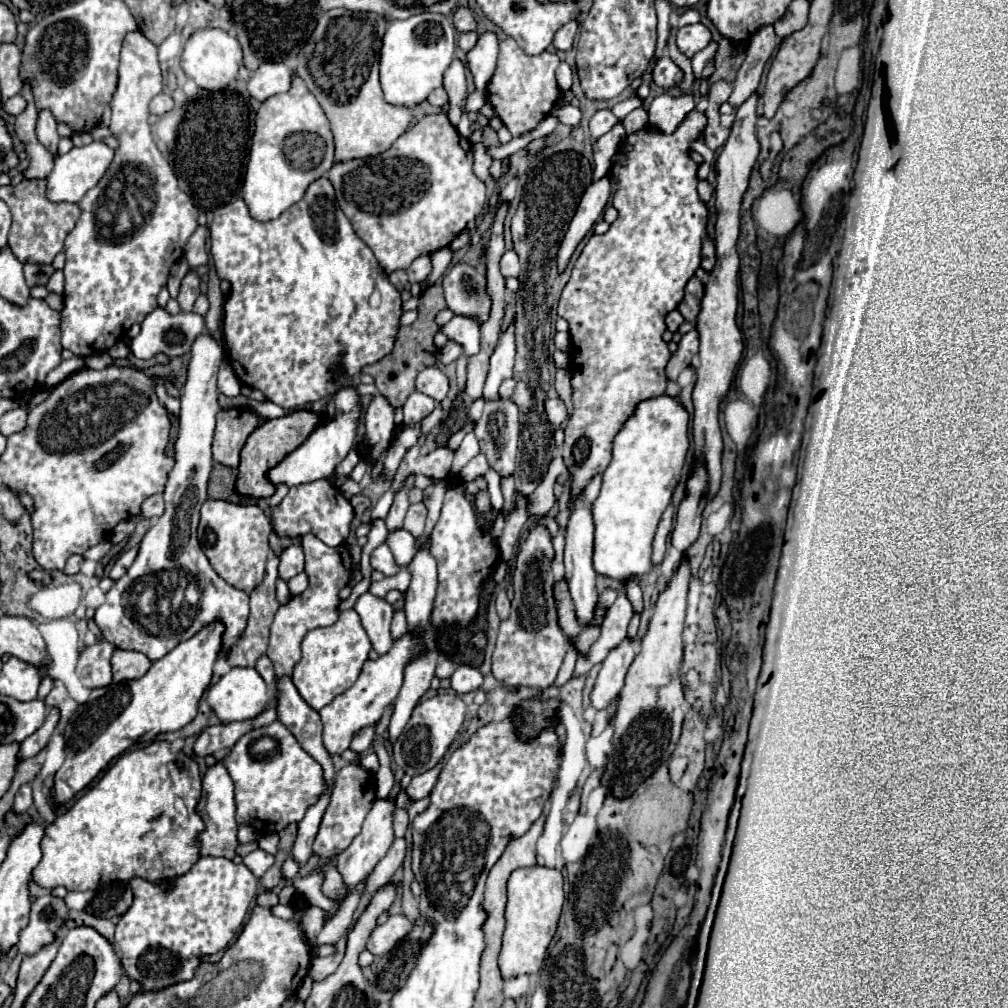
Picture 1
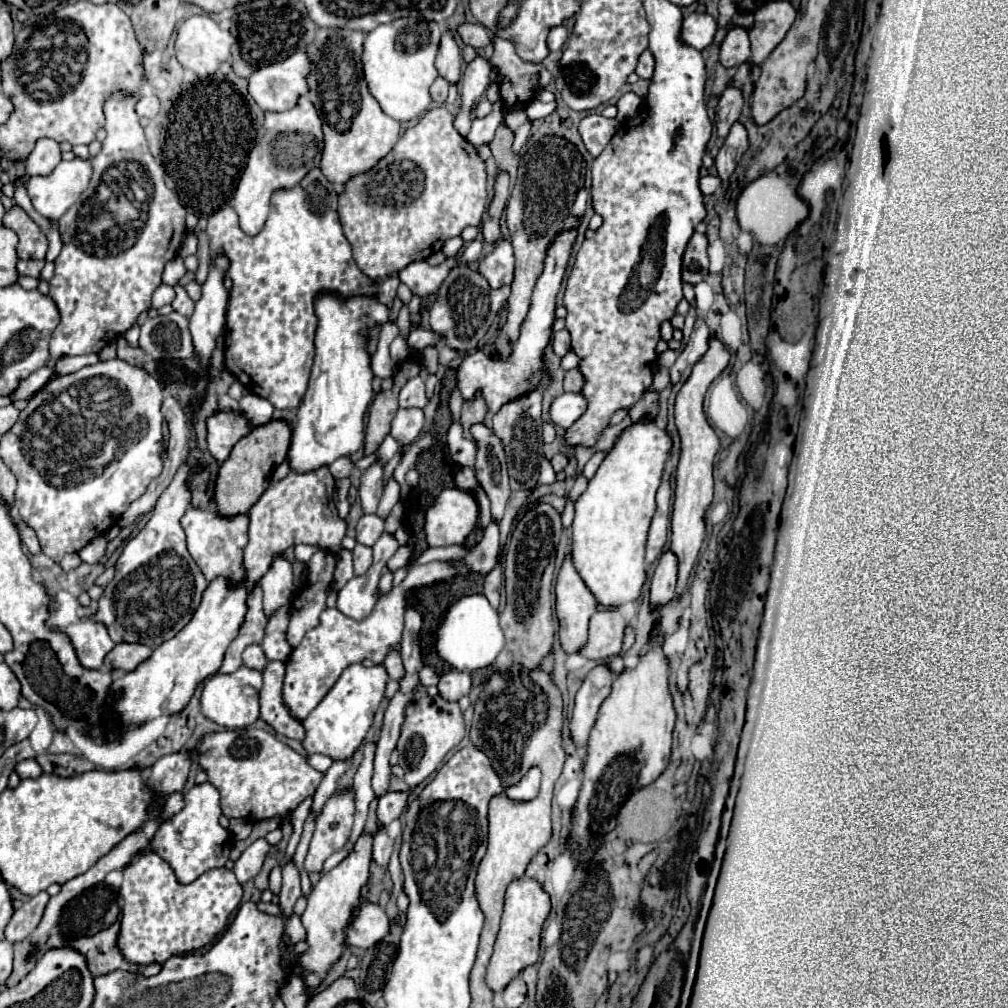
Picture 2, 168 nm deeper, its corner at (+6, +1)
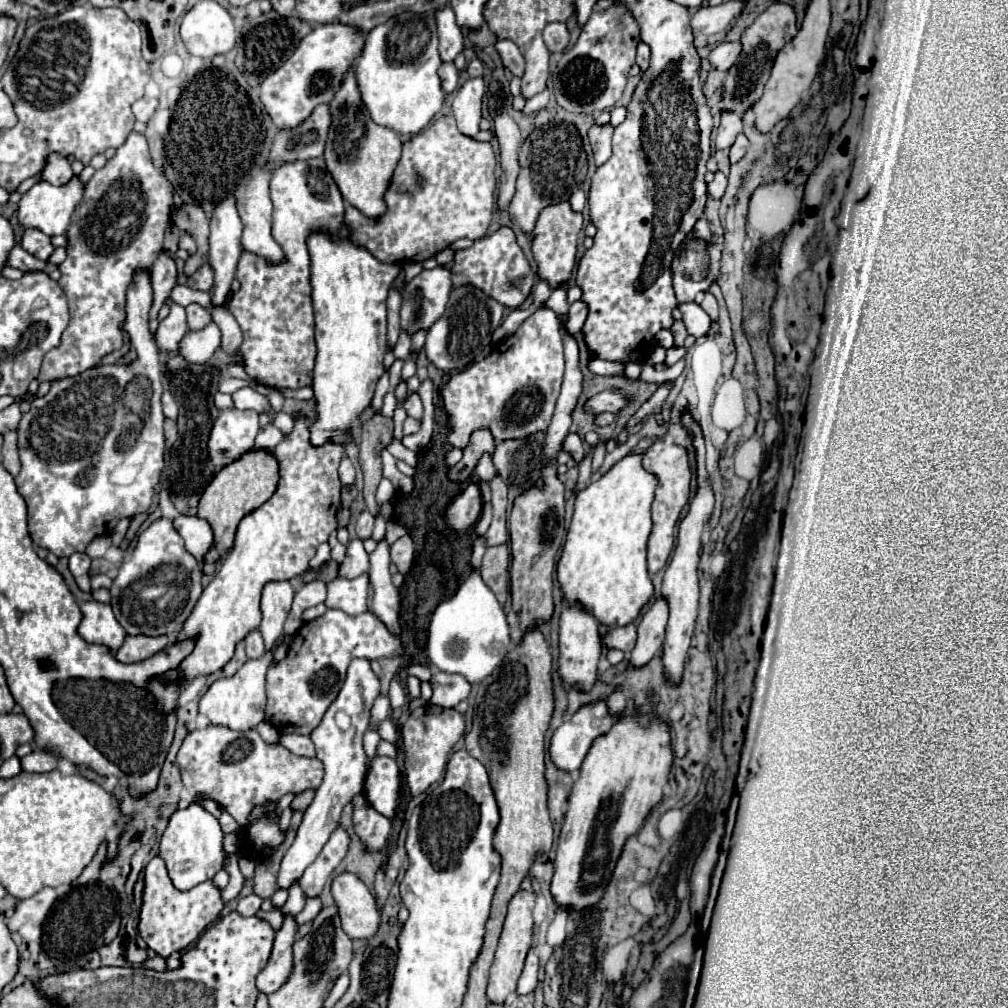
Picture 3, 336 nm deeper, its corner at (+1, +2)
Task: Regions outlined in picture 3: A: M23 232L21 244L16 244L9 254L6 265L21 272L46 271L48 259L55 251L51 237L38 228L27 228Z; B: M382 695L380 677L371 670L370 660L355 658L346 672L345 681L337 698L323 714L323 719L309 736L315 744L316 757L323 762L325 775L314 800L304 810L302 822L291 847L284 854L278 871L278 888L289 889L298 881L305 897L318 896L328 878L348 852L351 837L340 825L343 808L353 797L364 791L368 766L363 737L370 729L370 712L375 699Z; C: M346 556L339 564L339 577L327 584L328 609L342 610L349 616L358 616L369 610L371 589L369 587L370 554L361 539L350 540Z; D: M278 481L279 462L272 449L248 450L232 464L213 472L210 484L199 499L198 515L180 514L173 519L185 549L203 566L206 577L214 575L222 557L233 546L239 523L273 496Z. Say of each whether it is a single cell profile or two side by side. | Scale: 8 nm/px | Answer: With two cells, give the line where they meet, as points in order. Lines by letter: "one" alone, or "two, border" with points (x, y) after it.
A: two, border (19, 245), (32, 255), (47, 262)
B: two, border (339, 825), (330, 833), (328, 839), (316, 857), (304, 869), (298, 881)
C: two, border (367, 573), (364, 572), (352, 578), (339, 577)
D: two, border (197, 515), (208, 523), (214, 537), (213, 547), (204, 558), (203, 566)

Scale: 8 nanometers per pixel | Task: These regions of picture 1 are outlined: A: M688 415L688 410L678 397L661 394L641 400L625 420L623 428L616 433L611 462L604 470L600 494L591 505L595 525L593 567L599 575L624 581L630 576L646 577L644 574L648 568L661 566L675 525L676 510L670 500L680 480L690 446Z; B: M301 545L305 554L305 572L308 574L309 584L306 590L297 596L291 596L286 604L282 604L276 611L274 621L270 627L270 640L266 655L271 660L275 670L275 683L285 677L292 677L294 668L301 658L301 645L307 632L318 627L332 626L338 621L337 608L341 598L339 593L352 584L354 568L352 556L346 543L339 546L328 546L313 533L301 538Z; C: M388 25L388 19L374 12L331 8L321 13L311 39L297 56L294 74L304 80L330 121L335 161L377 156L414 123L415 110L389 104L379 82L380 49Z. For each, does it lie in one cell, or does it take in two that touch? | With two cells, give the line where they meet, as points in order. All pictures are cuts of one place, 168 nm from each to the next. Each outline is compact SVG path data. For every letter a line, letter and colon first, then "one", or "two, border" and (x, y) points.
A: two, border (670, 505), (661, 513), (652, 538), (652, 551), (650, 554), (650, 564), (652, 567)
B: one
C: one

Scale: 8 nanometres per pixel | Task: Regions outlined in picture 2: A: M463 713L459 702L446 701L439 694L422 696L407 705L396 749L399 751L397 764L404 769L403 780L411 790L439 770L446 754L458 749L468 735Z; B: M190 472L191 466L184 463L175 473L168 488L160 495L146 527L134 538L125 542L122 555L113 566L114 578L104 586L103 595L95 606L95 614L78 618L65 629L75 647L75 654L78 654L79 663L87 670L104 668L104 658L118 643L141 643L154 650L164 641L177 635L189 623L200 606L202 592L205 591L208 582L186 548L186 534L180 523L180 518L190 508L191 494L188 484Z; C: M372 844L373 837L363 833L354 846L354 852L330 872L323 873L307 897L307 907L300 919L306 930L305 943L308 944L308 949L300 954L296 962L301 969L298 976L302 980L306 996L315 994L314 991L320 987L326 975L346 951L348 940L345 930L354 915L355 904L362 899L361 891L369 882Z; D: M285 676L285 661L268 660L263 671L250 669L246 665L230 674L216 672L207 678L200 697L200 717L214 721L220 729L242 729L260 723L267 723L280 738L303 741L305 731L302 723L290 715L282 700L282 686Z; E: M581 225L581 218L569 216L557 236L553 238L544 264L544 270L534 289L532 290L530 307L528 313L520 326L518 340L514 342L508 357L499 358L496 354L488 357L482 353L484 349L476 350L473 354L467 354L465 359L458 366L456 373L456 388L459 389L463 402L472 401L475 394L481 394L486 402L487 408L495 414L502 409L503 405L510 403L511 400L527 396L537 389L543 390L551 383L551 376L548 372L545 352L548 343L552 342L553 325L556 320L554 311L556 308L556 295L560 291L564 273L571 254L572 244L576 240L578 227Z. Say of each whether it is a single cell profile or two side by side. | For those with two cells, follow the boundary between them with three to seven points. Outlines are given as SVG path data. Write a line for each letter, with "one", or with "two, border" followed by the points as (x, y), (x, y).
A: one
B: two, border (92, 617), (106, 627), (114, 644)
C: one
D: two, border (261, 672), (262, 686), (258, 695), (259, 720)
E: one

